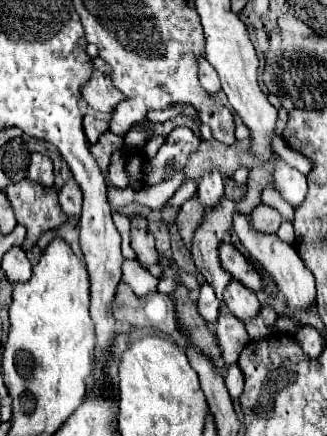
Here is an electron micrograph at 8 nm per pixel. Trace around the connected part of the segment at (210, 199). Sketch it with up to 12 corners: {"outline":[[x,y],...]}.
{"outline":[[203,173],[197,197],[205,211],[223,199],[223,175]]}

